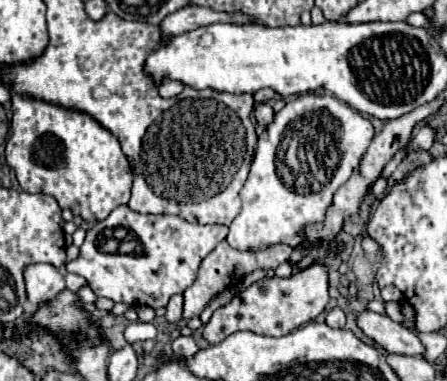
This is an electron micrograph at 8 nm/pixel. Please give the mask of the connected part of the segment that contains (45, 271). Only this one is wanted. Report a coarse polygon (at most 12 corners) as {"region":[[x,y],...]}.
{"region":[[50,263],[24,269],[28,301],[50,301],[66,287]]}

